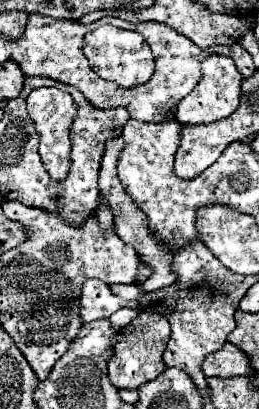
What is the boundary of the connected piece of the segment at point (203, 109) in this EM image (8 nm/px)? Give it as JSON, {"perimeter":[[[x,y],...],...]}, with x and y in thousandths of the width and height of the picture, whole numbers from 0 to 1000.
{"perimeter":[[[811,132],[780,147],[772,156],[780,191],[757,205],[757,215],[687,254],[680,293],[703,303],[811,303],[826,293],[873,289],[911,269],[911,254],[927,244],[927,205],[934,205],[934,181],[911,171],[903,147],[888,137],[857,132]]]}

